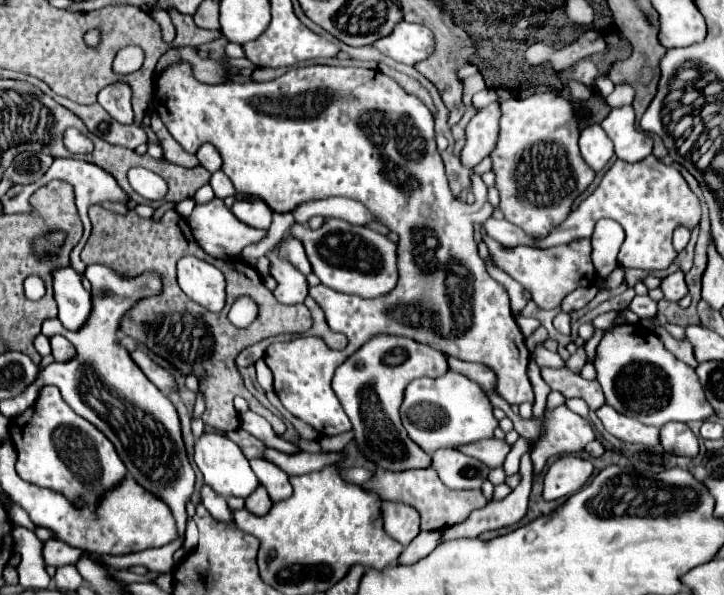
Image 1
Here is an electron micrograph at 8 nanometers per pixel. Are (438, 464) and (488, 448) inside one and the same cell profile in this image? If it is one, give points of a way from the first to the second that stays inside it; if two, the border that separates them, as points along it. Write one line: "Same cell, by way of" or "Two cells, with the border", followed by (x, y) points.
Two cells, with the border (455, 448), (465, 455), (470, 455), (486, 463), (490, 470)

